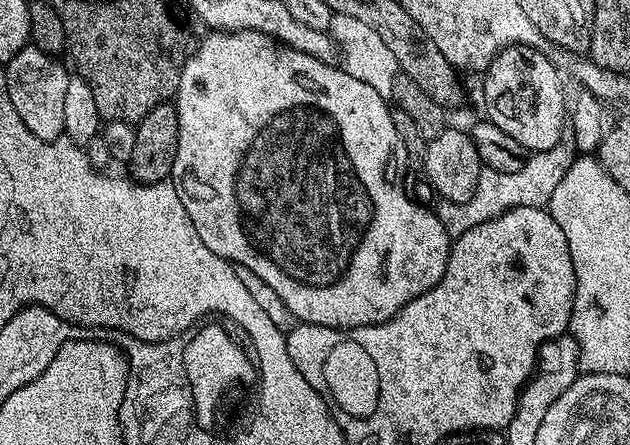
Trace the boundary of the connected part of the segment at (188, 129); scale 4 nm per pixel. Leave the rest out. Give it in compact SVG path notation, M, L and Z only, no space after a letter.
M238 30L235 32L212 32L209 35L209 38L201 40L200 47L197 50L195 47L186 60L174 99L174 105L178 112L178 156L174 156L172 178L182 204L186 208L186 216L190 216L190 224L194 224L194 232L198 232L198 236L202 236L202 244L206 244L206 248L210 248L210 252L222 256L227 262L242 268L250 268L250 272L256 273L262 281L270 284L270 288L274 288L274 292L278 292L278 296L282 296L286 308L290 308L290 312L294 312L296 319L310 326L329 326L335 330L353 330L359 326L373 326L379 322L388 322L399 310L406 308L406 304L410 304L410 300L430 292L430 288L434 288L434 284L438 284L446 272L450 239L446 228L442 228L442 224L436 219L435 213L429 207L427 210L426 207L419 206L414 199L408 198L407 192L404 191L404 165L409 165L410 159L402 144L402 136L398 136L398 128L394 128L392 110L386 99L378 96L378 92L374 92L374 88L370 88L370 84L362 84L362 80L354 80L354 76L347 74L339 65L323 62L306 52L295 50L284 45L283 42L277 42L268 34L259 34L256 30Z

